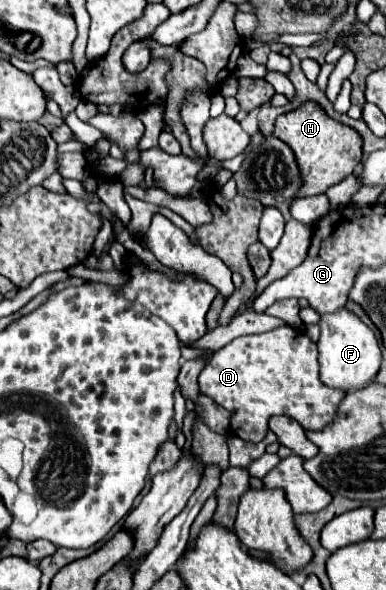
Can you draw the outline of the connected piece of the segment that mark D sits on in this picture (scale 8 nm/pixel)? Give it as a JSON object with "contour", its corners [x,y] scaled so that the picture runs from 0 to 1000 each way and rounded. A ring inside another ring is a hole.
{"contour":[[[749,551],[671,564],[624,568],[557,595],[516,636],[521,666],[604,700],[598,727],[635,747],[681,747],[707,703],[744,703],[790,727],[837,727],[868,714],[873,690],[899,669],[826,642],[816,581]]]}

